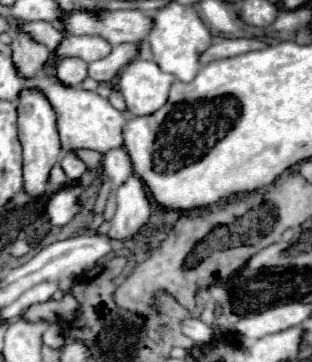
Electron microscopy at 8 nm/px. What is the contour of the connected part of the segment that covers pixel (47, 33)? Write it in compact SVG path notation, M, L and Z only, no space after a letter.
M33 21L33 23L23 23L17 27L17 31L25 31L31 39L37 39L37 43L49 47L51 51L57 47L57 43L63 39L59 31L55 31L47 21Z

